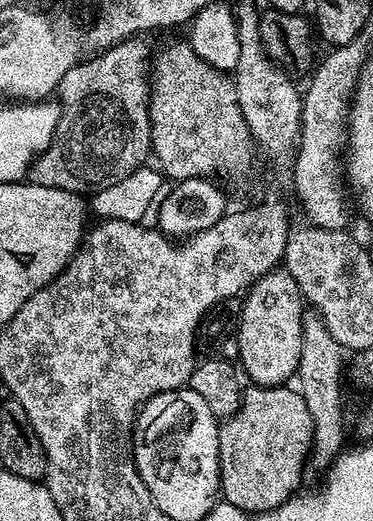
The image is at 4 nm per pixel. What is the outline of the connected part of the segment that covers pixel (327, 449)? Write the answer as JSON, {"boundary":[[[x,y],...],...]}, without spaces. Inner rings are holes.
{"boundary":[[[312,310],[306,311],[303,320],[303,347],[299,366],[297,367],[296,379],[301,397],[304,398],[313,422],[313,451],[311,458],[313,462],[316,461],[323,468],[332,464],[345,448],[345,445],[343,445],[345,442],[345,420],[343,418],[343,402],[341,400],[341,370],[343,368],[341,355],[343,355],[341,344],[335,342],[335,338],[327,330],[321,316]]]}

